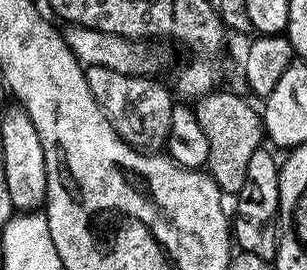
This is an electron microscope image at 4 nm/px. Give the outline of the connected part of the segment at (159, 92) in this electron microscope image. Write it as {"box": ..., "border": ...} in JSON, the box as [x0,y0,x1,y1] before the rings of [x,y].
{"box":[84,66,174,152],"border":[[[101,66],[87,67],[84,75],[94,100],[98,100],[102,112],[123,142],[129,142],[141,152],[159,151],[167,143],[174,105],[174,94],[169,87],[168,91],[162,83],[155,82],[152,76],[123,74]]]}

